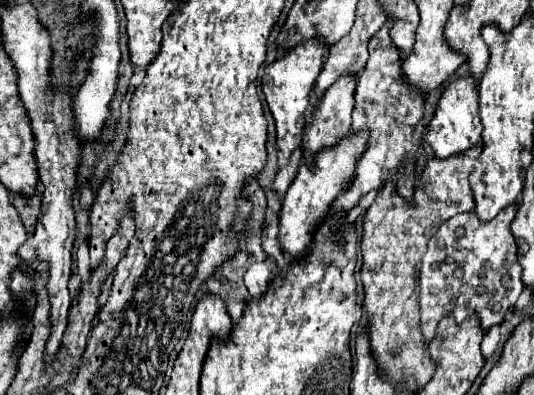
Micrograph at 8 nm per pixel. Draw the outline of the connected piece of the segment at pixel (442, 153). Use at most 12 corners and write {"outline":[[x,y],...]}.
{"outline":[[447,85],[429,123],[435,157],[481,141],[477,85]]}

